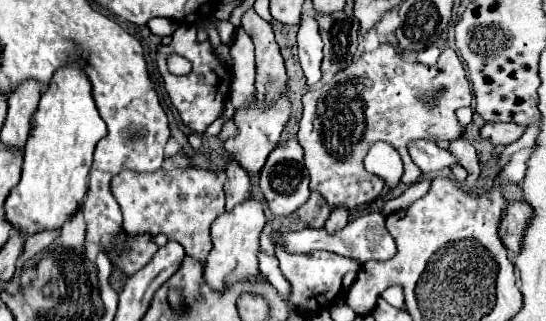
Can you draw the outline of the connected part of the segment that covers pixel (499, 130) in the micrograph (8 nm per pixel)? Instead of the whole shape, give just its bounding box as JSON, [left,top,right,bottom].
[480,123,526,145]

